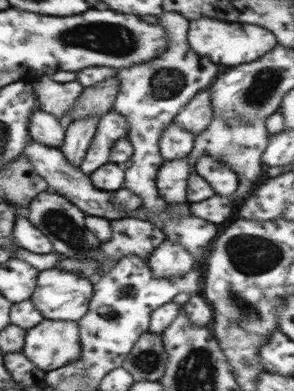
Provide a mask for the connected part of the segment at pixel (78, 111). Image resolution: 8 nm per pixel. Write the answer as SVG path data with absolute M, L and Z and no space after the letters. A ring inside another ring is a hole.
M116 76L104 79L96 86L84 88L82 93L76 97L76 103L72 103L68 118L63 124L86 118L86 116L102 117L112 110L120 86Z

